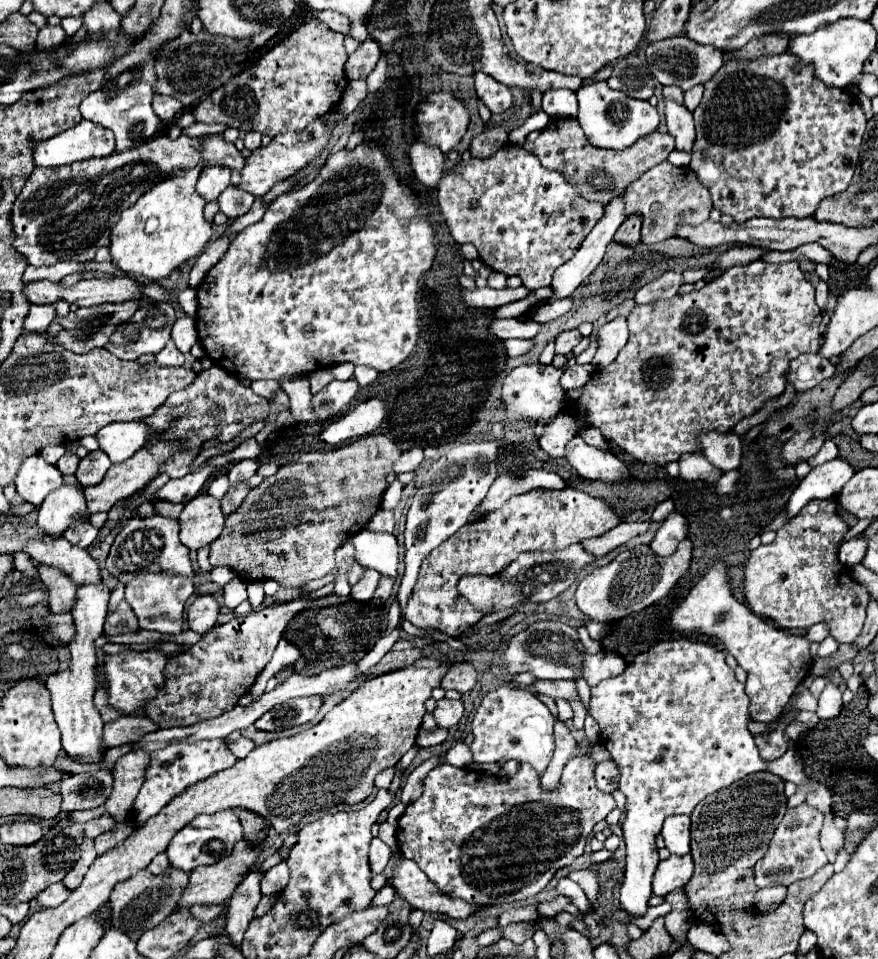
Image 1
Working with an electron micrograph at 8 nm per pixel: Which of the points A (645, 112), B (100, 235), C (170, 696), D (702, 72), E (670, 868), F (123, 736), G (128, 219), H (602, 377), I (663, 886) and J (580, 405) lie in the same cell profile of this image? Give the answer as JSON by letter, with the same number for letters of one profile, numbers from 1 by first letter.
{"A":1,"B":2,"C":3,"D":4,"E":5,"F":6,"G":7,"H":8,"I":5,"J":8}

